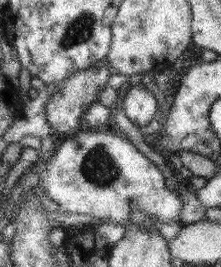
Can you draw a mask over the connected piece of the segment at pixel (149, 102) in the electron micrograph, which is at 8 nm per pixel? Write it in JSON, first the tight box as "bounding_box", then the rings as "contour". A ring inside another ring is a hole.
{"bounding_box":[118,82,158,127],"contour":[[[140,82],[138,85],[129,85],[128,92],[121,95],[118,104],[125,115],[139,127],[151,123],[158,110],[157,102],[155,96],[142,88]]]}

